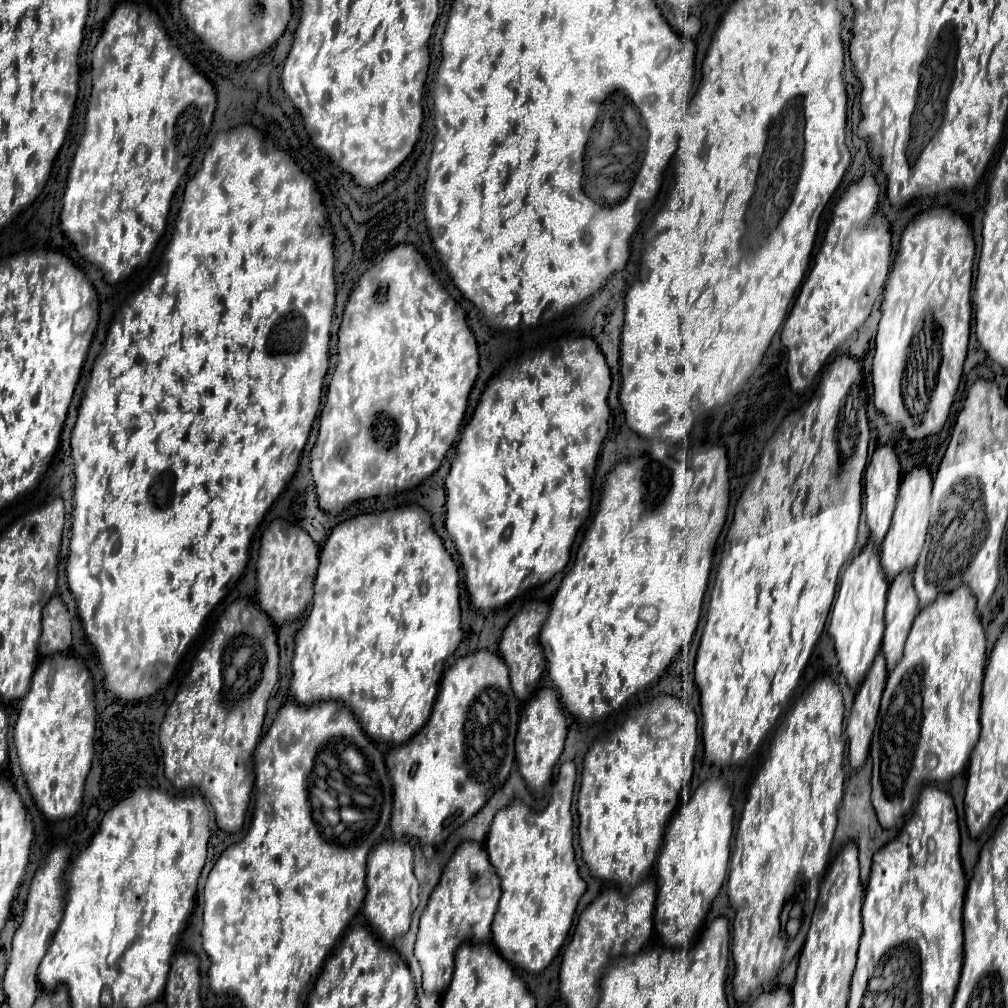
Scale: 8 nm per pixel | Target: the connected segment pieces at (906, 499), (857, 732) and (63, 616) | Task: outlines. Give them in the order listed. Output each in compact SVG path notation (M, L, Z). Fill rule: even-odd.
M926 466L912 468L908 474L904 474L900 492L898 492L898 500L896 500L896 510L892 516L892 524L882 542L882 550L880 550L880 562L882 562L882 568L888 578L894 578L898 572L916 566L916 560L922 552L926 530L928 530L930 490L932 490L932 474Z
M880 652L856 692L854 706L850 710L850 718L846 724L848 760L852 768L860 768L866 762L870 736L874 732L874 720L878 716L884 684L886 684L886 662L884 662L884 654Z
M56 594L50 598L42 612L42 636L40 654L52 656L56 652L66 652L72 642L72 622L66 604Z

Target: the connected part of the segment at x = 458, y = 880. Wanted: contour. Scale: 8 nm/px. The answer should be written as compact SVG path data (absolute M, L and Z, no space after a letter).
M464 840L442 870L440 882L434 888L426 912L420 920L414 956L424 972L426 992L444 992L454 970L454 954L468 940L484 942L490 936L490 924L500 900L500 878L490 864L484 846Z

